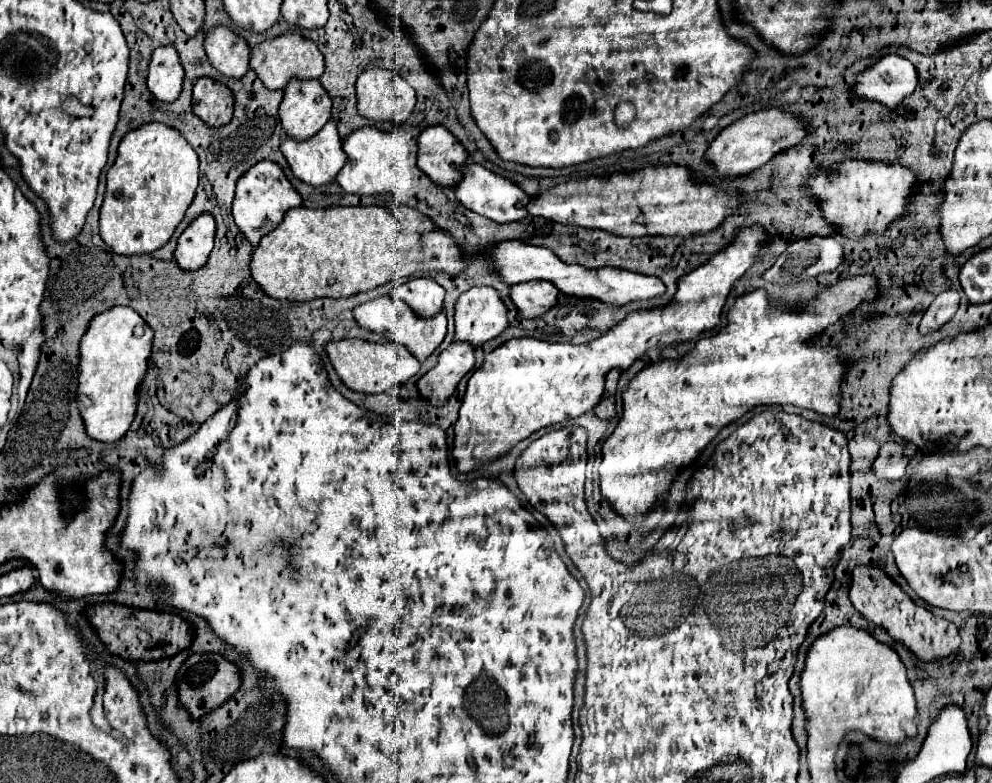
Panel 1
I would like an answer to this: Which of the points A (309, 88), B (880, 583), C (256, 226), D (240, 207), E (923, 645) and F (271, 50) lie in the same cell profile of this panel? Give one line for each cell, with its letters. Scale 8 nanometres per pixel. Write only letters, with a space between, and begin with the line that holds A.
A
B E
C D
F

